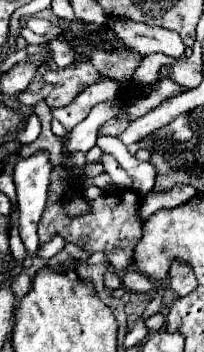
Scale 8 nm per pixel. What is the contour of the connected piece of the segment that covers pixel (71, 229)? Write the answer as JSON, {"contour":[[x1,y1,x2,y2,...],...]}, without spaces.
{"contour":[[114,189,114,193,102,193,102,197,90,201,92,211,82,217,68,217,66,211,62,209,60,197,50,193,48,207,40,219,38,235,40,243,46,243,52,239,52,235,62,235,66,241,80,245,82,249,96,253,96,251,106,251,108,253,108,263,112,267,126,269,132,263,132,251,134,245,138,243,142,235,142,225,138,219,138,209,140,209,140,197,134,191,124,191,124,189]]}

